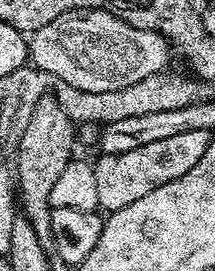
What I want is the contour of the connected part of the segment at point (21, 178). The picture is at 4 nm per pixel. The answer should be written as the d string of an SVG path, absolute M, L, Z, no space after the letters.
M47 96L41 98L32 108L32 120L28 120L28 128L24 128L24 136L18 141L18 172L16 170L16 194L20 199L21 213L32 224L36 236L42 243L51 241L50 232L50 197L52 187L56 184L60 172L68 166L75 157L74 138L76 142L76 124L62 110L57 98Z

